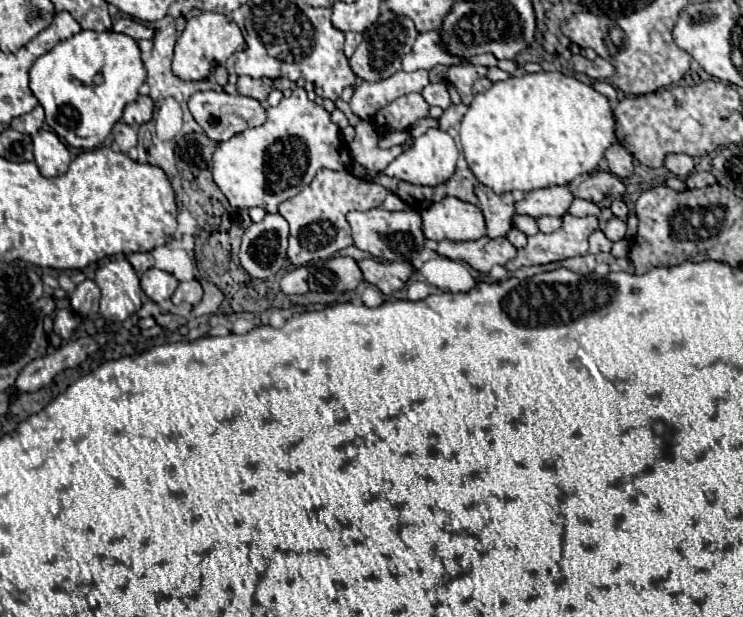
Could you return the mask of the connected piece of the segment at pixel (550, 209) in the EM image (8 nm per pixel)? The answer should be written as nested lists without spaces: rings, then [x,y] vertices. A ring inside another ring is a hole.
[[[553,185],[525,193],[525,197],[515,205],[515,209],[517,213],[531,215],[535,219],[539,219],[541,215],[561,217],[563,213],[567,213],[573,199],[575,197],[569,185]]]

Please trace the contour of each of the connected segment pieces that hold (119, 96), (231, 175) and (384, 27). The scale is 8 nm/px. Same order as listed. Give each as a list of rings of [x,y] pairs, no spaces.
[[[81,31],[71,39],[59,41],[49,53],[39,57],[33,63],[29,77],[31,91],[45,109],[45,123],[65,143],[69,143],[71,147],[81,147],[83,137],[95,137],[103,141],[111,133],[113,125],[121,119],[125,105],[133,103],[139,97],[139,87],[145,83],[147,73],[141,61],[141,51],[133,37],[115,31]]]
[[[295,87],[291,97],[283,97],[277,107],[267,105],[265,111],[267,111],[267,121],[263,125],[245,129],[245,131],[233,135],[229,141],[219,143],[213,153],[213,165],[211,165],[213,181],[221,189],[221,193],[227,197],[231,207],[235,207],[235,209],[239,209],[239,207],[241,209],[243,207],[269,209],[269,199],[277,201],[277,207],[279,207],[279,203],[287,201],[289,197],[295,197],[305,185],[309,185],[309,181],[313,181],[313,177],[319,169],[327,167],[333,171],[341,171],[341,169],[351,167],[351,153],[349,153],[347,143],[343,141],[339,127],[331,121],[329,113],[323,107],[319,107],[307,99],[305,89]]]
[[[381,5],[381,15],[379,19],[363,33],[363,41],[361,45],[355,49],[353,57],[349,59],[349,65],[353,69],[353,73],[357,77],[361,77],[363,81],[379,81],[379,79],[387,79],[393,73],[401,71],[401,59],[409,53],[409,49],[413,47],[415,39],[417,39],[419,31],[415,29],[413,21],[409,17],[399,17],[393,11],[387,9],[387,5]]]

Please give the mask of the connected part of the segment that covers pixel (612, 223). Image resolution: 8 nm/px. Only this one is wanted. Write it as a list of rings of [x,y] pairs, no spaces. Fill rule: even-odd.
[[[613,217],[613,219],[609,219],[609,221],[603,225],[603,233],[605,233],[605,237],[611,239],[611,241],[623,239],[623,237],[625,237],[625,229],[627,229],[627,225],[625,225],[625,221],[621,221],[619,217]]]

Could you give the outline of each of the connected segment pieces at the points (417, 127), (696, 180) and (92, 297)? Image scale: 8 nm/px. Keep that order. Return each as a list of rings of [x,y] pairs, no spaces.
[[[431,117],[419,119],[419,121],[411,127],[411,135],[413,135],[413,137],[419,137],[419,135],[423,135],[427,129],[431,129],[431,127],[437,127],[437,121],[435,121],[435,119],[431,119]]]
[[[695,172],[691,174],[687,180],[687,187],[690,188],[703,188],[706,185],[712,185],[716,183],[717,180],[710,172]]]
[[[87,279],[75,287],[71,293],[71,307],[81,315],[93,315],[99,309],[99,287],[95,281]]]

